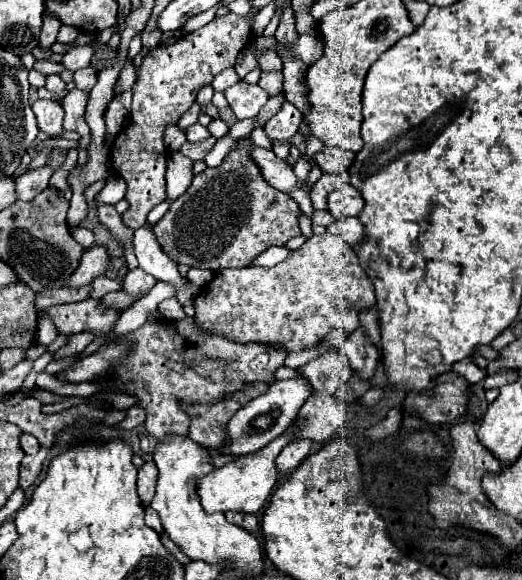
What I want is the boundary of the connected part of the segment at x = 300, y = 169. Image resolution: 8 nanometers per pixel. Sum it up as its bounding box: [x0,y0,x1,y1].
[293,154,311,184]

